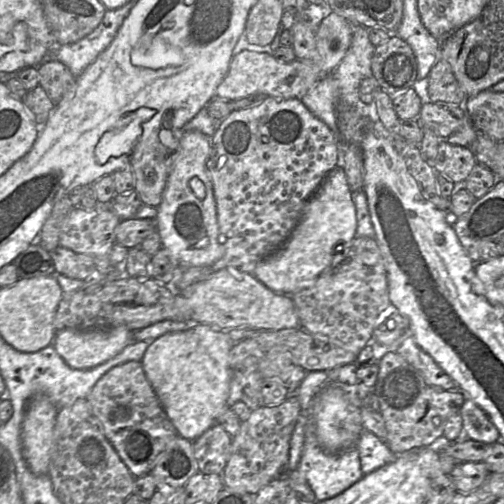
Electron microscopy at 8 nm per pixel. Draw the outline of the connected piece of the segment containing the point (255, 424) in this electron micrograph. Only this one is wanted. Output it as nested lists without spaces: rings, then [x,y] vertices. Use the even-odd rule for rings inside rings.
[[[295,395],[280,404],[252,407],[250,417],[241,422],[238,433],[232,438],[230,457],[222,473],[223,489],[256,494],[273,480],[284,477],[290,439],[300,415],[301,407]]]

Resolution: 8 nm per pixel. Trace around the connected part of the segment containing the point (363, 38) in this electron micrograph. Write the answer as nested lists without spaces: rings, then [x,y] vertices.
[[[354,26],[351,46],[340,64],[328,75],[324,76],[302,98],[303,104],[333,132],[341,145],[337,122],[336,108],[338,104],[349,107],[360,107],[362,102],[359,98],[359,86],[364,78],[372,76],[371,63],[375,46],[368,36],[368,29],[364,26]]]

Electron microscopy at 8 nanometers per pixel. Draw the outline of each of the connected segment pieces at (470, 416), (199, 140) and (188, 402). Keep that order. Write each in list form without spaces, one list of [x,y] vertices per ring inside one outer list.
[[[466,397],[460,409],[462,438],[492,444],[499,440],[499,432],[487,414],[470,398]]]
[[[197,130],[181,133],[179,150],[155,218],[162,247],[181,268],[216,267],[222,258],[216,201],[207,169],[210,139],[211,137]]]
[[[206,324],[165,334],[149,344],[142,366],[165,413],[178,435],[194,441],[217,423],[227,406],[232,372],[229,353],[232,344],[225,332]]]

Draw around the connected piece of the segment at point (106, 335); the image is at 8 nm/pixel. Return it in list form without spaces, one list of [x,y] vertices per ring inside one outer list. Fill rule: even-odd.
[[[117,326],[84,331],[63,329],[57,332],[52,345],[70,367],[87,370],[114,358],[132,342],[136,342],[132,331]]]

